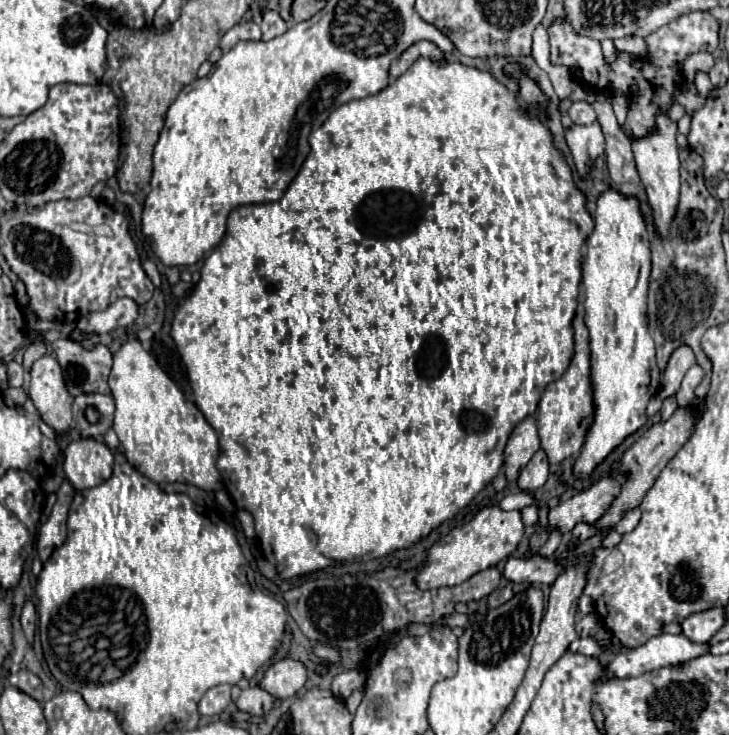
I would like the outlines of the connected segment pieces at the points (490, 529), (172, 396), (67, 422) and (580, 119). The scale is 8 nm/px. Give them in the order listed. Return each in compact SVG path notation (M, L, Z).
M499 506L483 508L471 522L467 522L461 528L453 528L445 538L435 542L425 556L425 562L415 578L415 584L419 590L431 590L431 588L443 588L443 586L457 586L477 574L479 570L487 570L491 566L497 566L501 560L505 560L523 538L523 522L521 512L503 512Z
M129 338L119 348L119 352L113 356L111 374L113 374L113 380L109 378L107 382L109 382L111 396L117 406L113 430L119 436L123 454L127 456L129 464L157 484L159 482L187 482L187 484L193 484L201 490L219 490L221 488L221 474L217 472L217 466L215 466L215 460L219 456L217 432L209 426L209 422L197 410L195 404L187 404L185 394L161 370L157 360L141 346L139 338Z
M47 354L33 364L29 396L43 422L49 424L57 436L65 436L71 430L73 410L69 404L69 392L63 384L59 362L53 356Z
M585 100L575 102L575 104L569 108L569 116L571 116L571 120L573 120L575 124L585 124L585 126L587 126L587 124L593 124L593 122L597 120L593 106L591 106L589 102L585 102Z

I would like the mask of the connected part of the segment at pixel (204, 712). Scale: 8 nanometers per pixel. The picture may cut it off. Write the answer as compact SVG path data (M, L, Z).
M219 684L205 692L199 702L201 716L219 716L231 704L231 684Z

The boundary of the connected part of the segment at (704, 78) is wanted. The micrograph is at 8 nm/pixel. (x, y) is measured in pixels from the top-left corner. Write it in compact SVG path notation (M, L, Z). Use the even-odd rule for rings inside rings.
M697 72L694 79L694 84L698 94L703 98L707 98L707 96L709 96L709 92L713 90L713 84L711 84L709 76L705 72Z

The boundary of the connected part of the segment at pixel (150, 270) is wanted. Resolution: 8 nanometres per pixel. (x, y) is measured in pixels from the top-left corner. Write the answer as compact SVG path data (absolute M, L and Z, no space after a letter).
M146 259L142 261L142 267L149 278L152 280L153 284L156 287L160 288L160 286L162 285L161 276L154 261Z

